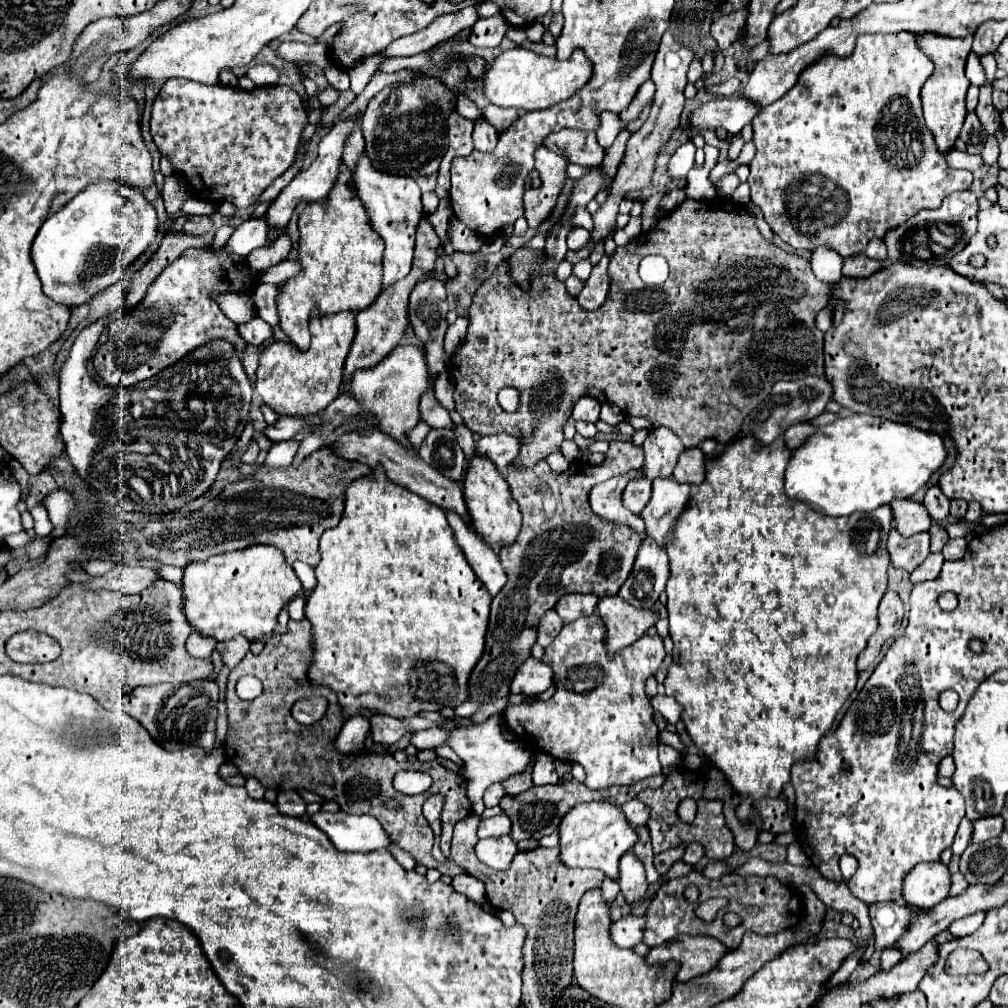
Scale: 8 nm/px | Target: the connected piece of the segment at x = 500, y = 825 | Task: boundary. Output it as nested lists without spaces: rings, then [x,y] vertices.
[[[498,814],[494,818],[482,820],[478,826],[478,838],[490,838],[502,834],[510,834],[510,818],[506,814]]]

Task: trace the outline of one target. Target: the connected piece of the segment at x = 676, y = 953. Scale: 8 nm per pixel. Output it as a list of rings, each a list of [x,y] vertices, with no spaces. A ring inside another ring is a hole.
[[[680,934],[662,946],[652,948],[646,954],[646,962],[650,966],[662,968],[668,962],[680,962],[680,970],[676,980],[688,982],[696,976],[702,976],[714,968],[714,964],[726,954],[728,950],[714,938],[700,938]]]

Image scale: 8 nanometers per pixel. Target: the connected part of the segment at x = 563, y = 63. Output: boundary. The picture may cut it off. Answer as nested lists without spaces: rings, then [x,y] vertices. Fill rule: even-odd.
[[[514,48],[502,52],[494,66],[488,68],[482,76],[484,94],[492,100],[492,104],[504,108],[516,108],[518,112],[534,112],[546,110],[558,102],[568,100],[576,90],[580,90],[586,82],[590,82],[592,66],[582,50],[574,50],[568,60],[548,58],[524,48]]]

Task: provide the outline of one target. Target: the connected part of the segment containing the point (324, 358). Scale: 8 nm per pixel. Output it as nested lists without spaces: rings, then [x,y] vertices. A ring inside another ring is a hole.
[[[338,312],[328,316],[312,316],[312,344],[306,352],[298,352],[294,344],[272,342],[260,356],[256,370],[256,390],[266,406],[278,416],[320,414],[340,394],[344,378],[344,362],[354,340],[354,312]]]

